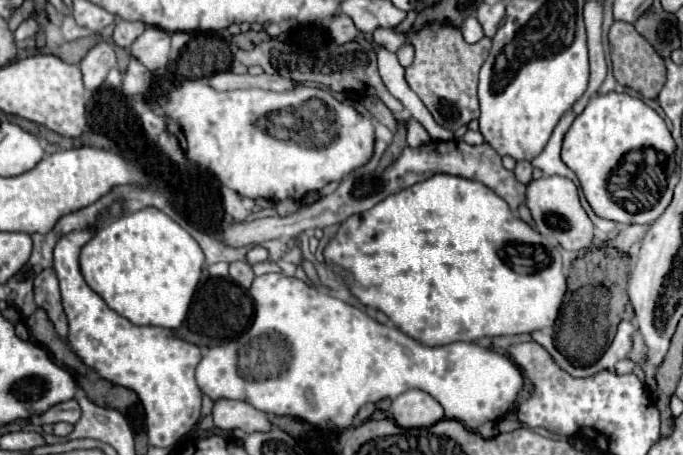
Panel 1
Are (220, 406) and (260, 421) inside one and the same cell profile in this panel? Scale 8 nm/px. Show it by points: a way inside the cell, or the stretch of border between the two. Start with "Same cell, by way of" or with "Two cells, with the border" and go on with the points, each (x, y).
Same cell, by way of (240, 417)

